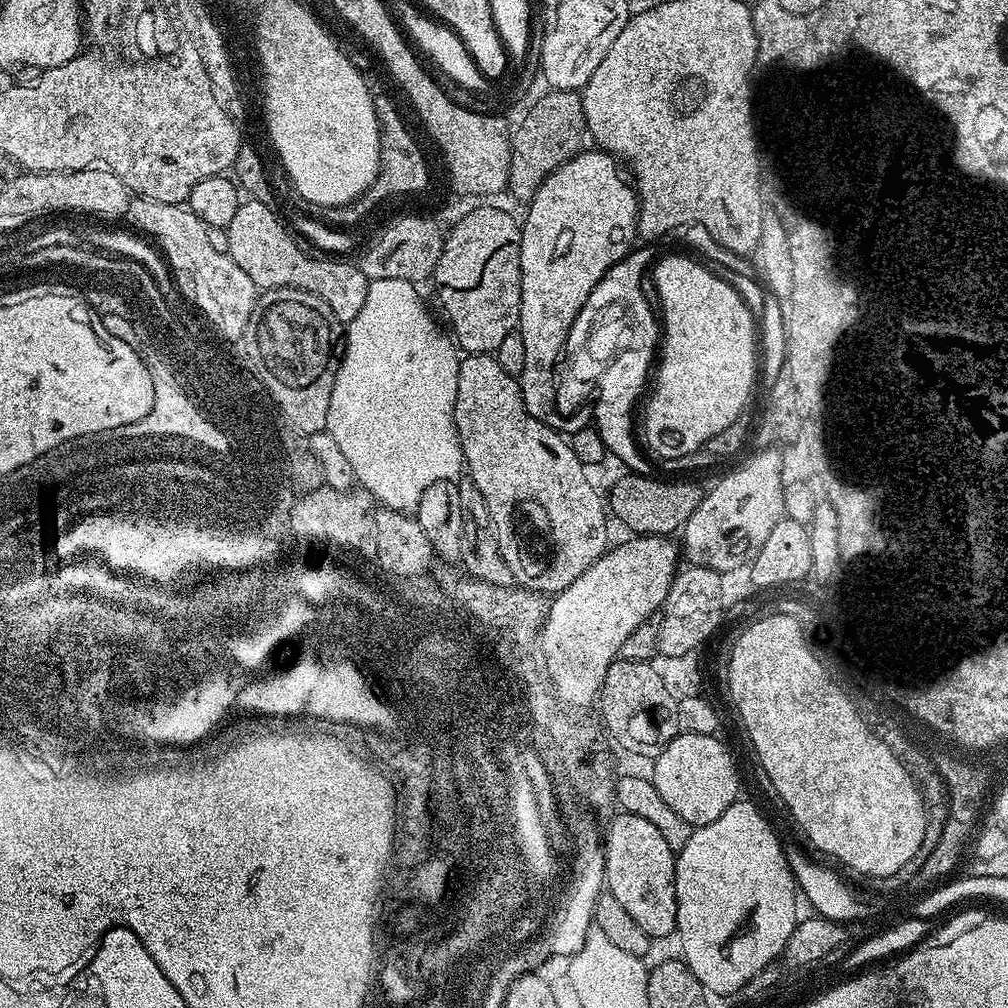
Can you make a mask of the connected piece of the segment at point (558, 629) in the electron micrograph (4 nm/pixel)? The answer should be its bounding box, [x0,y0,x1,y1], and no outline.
[538,535,678,708]

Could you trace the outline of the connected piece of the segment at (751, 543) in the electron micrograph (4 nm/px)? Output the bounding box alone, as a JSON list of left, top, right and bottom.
[682,450,785,574]

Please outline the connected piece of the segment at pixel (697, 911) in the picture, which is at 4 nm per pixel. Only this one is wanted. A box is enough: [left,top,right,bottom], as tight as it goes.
[675,799,792,992]

